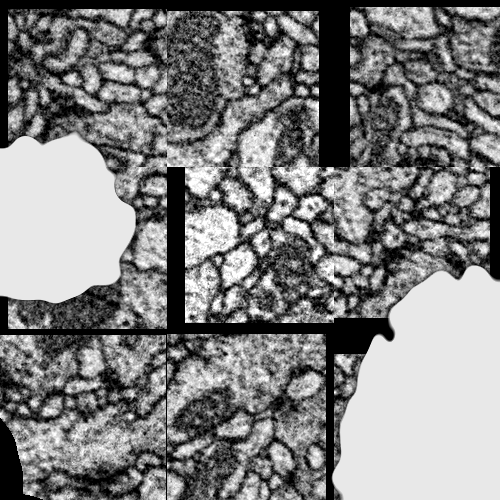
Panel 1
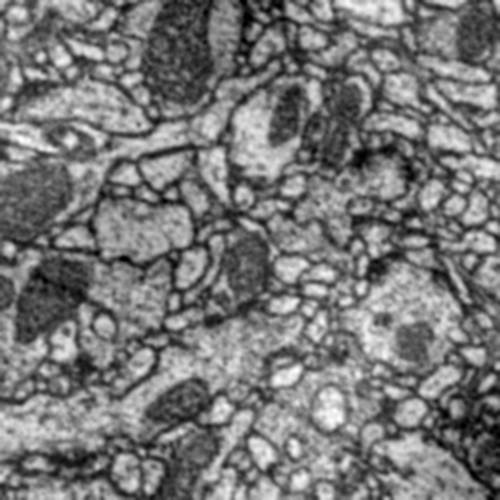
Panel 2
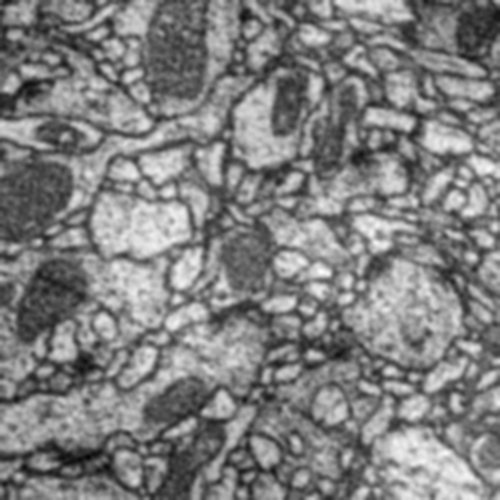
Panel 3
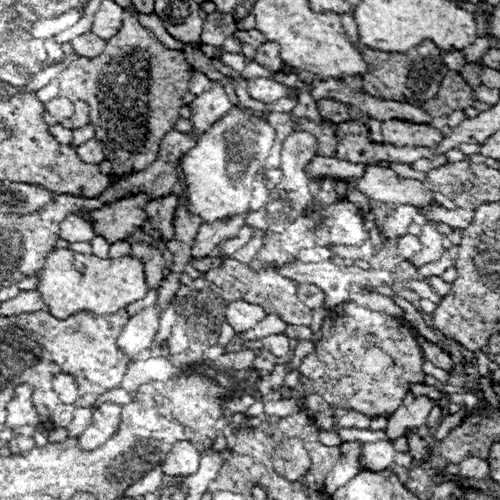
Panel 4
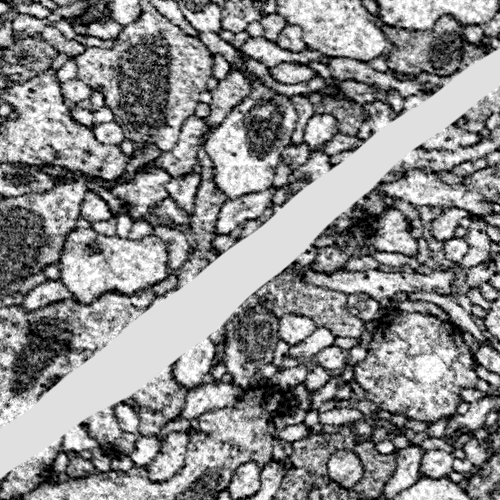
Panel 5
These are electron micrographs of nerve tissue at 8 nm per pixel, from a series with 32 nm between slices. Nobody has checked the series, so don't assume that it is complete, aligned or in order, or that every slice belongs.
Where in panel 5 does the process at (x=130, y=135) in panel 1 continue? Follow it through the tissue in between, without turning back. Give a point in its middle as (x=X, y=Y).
(x=41, y=131)

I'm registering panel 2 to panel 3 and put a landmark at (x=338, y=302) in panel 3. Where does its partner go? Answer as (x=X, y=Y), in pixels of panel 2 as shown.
(x=337, y=305)

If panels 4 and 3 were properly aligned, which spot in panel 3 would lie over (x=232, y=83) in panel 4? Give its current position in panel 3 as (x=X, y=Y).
(x=284, y=29)

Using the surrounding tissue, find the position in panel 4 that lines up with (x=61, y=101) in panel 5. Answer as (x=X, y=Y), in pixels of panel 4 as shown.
(x=44, y=119)

